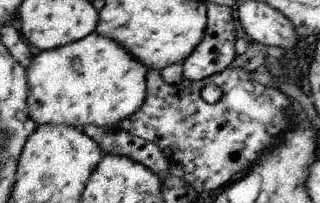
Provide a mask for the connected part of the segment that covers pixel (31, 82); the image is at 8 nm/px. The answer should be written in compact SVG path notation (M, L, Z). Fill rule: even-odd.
M95 31L71 45L53 51L41 51L33 57L31 65L25 71L29 87L27 109L39 127L113 127L137 113L147 97L149 69L123 45Z

